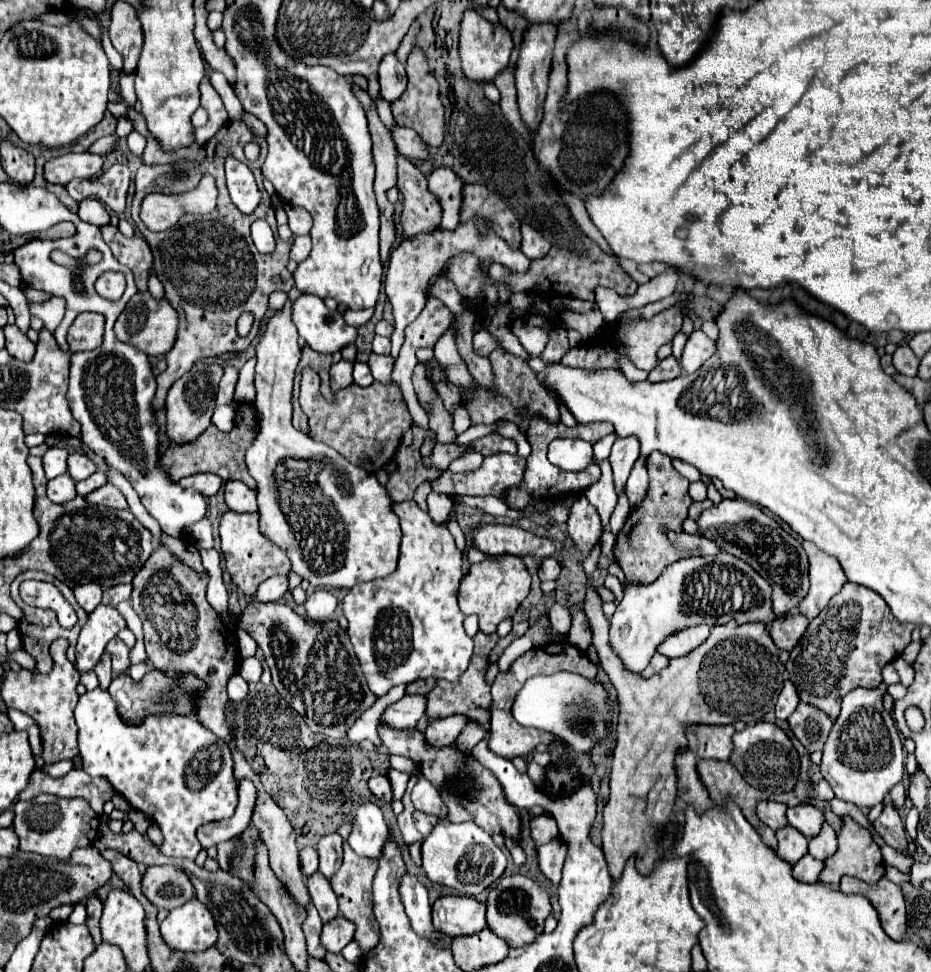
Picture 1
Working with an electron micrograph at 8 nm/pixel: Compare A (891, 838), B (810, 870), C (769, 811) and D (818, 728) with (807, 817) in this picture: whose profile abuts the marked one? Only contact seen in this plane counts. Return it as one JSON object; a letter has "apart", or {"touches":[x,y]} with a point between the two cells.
{"A":"apart","B":"apart","C":{"touches":[786,817]},"D":"apart"}

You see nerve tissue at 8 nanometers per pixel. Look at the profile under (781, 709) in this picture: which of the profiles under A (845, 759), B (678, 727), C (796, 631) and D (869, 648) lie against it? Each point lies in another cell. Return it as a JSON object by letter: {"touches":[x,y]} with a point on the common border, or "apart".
{"A":"apart","B":{"touches":[779,694]},"C":"apart","D":{"touches":[795,687]}}

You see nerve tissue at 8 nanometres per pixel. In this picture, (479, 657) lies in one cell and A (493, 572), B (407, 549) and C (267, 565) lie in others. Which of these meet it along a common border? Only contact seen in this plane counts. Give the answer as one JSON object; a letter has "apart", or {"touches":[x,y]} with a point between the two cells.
{"A":{"touches":[487,633]},"B":{"touches":[470,659]},"C":"apart"}

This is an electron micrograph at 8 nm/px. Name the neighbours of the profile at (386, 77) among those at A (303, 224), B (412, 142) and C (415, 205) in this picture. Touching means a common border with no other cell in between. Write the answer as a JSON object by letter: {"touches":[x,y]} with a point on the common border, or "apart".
{"A":"apart","B":"apart","C":"apart"}

